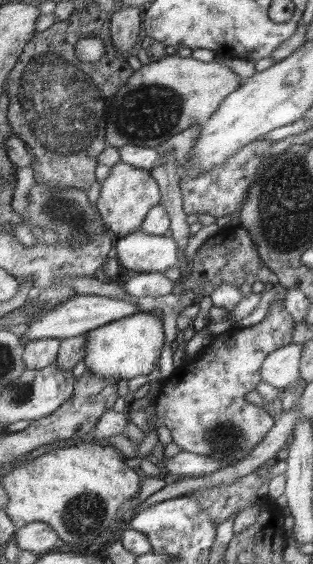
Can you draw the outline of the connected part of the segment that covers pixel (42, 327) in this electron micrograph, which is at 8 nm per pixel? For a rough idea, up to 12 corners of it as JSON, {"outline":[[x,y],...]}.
{"outline":[[76,295],[28,323],[22,344],[68,339],[143,311],[128,299]]}

